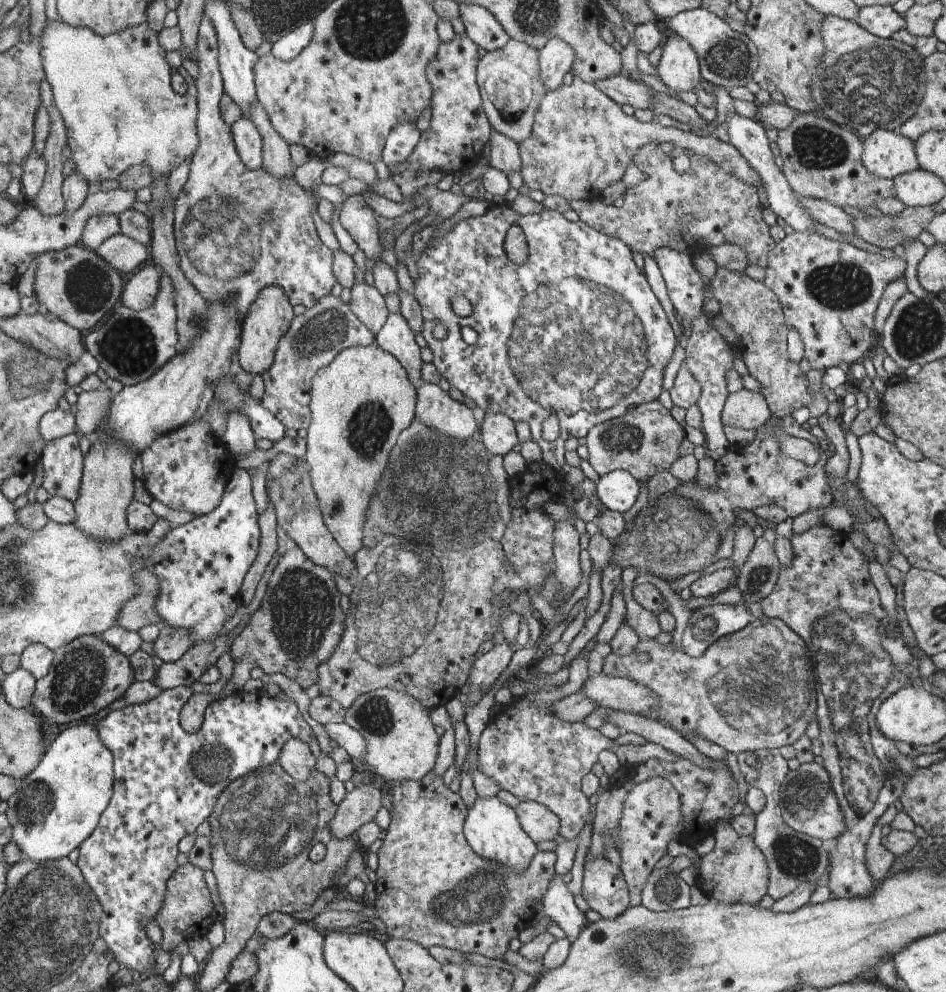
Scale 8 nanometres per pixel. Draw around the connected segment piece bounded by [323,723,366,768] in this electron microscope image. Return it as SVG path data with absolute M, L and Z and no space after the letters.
M329 723L323 726L326 735L350 756L352 762L362 768L366 751L364 738L345 723Z

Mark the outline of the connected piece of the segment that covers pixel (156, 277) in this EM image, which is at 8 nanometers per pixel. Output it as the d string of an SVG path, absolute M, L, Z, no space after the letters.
M152 262L139 272L136 272L126 282L120 304L136 311L150 308L152 304L156 303L157 296L160 292L160 283L161 272Z

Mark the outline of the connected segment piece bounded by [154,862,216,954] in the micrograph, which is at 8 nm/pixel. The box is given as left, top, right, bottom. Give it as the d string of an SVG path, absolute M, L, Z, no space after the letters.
M190 862L178 868L177 873L169 881L168 895L165 897L165 903L154 920L163 931L163 940L161 942L163 951L168 951L171 954L180 942L188 941L192 936L206 934L206 932L180 932L180 934L176 934L176 928L180 928L182 920L186 920L188 916L210 916L211 919L216 916L212 896L208 892L206 882L204 882L203 870L192 866Z

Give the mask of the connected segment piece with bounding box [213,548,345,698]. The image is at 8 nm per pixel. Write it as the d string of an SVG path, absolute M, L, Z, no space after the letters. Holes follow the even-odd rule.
M292 548L292 550L286 551L280 557L274 574L268 582L266 595L259 610L254 612L249 624L242 629L242 632L230 644L227 656L231 657L235 663L233 674L220 694L213 697L226 698L243 691L245 682L251 678L251 670L256 666L261 667L264 673L268 675L282 673L282 668L284 668L288 672L288 677L296 681L304 690L315 684L319 680L319 674L316 674L316 666L320 666L320 664L329 660L345 630L343 624L345 614L339 604L341 595L335 578L336 576L330 573L328 569L316 565L309 557L306 557L306 554L300 548ZM274 658L290 658L292 662L290 664L280 664L280 666L266 664L268 660L276 662Z

